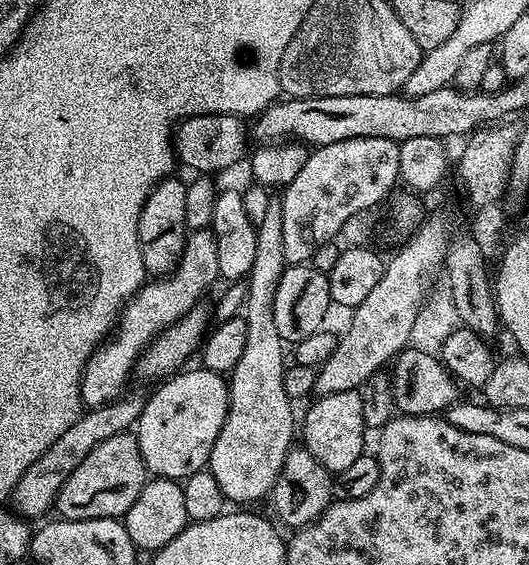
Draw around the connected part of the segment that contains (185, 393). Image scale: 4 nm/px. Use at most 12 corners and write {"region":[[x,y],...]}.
{"region":[[181,370],[134,428],[153,476],[205,470],[228,379]]}

